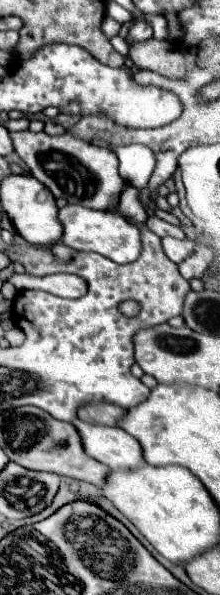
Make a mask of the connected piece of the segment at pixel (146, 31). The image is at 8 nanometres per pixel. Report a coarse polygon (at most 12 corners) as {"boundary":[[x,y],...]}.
{"boundary":[[143,20],[131,26],[125,42],[145,42],[153,38],[153,30]]}

